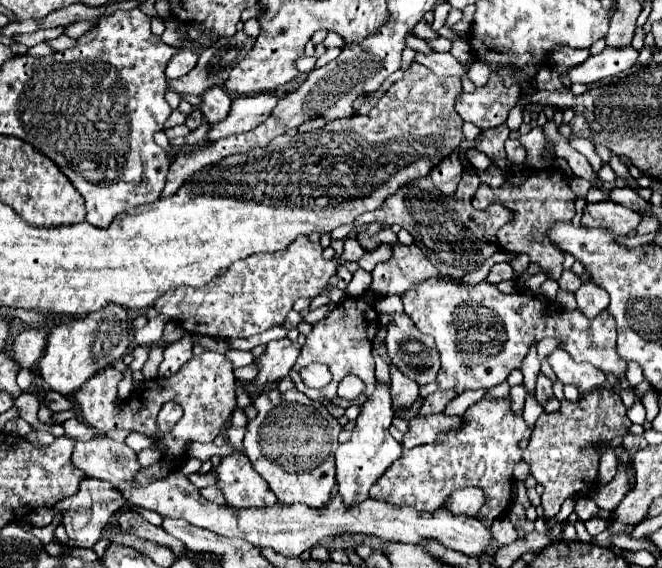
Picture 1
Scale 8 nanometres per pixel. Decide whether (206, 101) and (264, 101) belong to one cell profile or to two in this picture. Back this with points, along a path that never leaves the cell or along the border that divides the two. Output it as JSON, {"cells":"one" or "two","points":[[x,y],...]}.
{"cells":"two","points":[[211,124],[218,124],[219,122],[222,122],[223,120],[225,120],[225,118],[227,118],[229,112],[231,111],[234,96]]}

